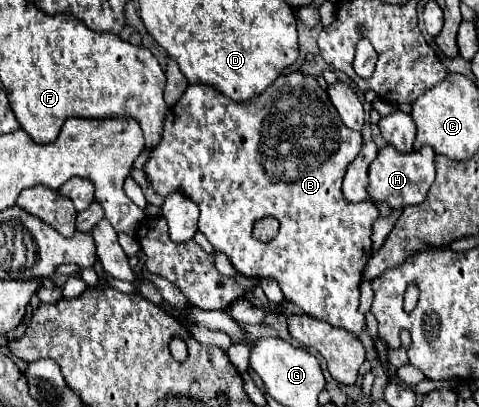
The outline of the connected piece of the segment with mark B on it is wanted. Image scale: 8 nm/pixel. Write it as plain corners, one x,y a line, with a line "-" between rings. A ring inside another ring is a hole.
294,71
294,73
290,73
290,75
280,75
280,77
276,79
276,83
272,83
272,85
270,85
264,93
260,93
258,97
254,97
252,101
248,101
248,103
244,103
244,105
234,103
232,99
224,97
222,93
218,93
218,91
216,91
214,87
210,87
210,85
188,85
188,89
186,89
186,91
184,91
184,95
178,99
178,103
176,103
176,105
172,105
172,107
168,109
168,113
166,113
166,117
164,117
164,127
162,127
162,139
160,139
160,143
158,143
156,147
152,147
152,149
150,149
148,159
146,159
146,163
144,163
144,173
146,173
146,177
148,177
150,185
154,187
154,191
156,191
158,195
166,197
166,195
170,195
170,193
174,193
174,191
182,191
188,199
192,199
192,201
198,205
198,209
200,209
200,221
198,221
198,229
200,229
200,233
202,233
202,235
204,235
204,237
206,237
206,239
214,245
214,249
216,249
216,251
220,251
220,253
228,255
228,259
232,261
234,269
236,269
240,275
250,277
250,279
274,279
274,281
278,281
278,285
280,285
280,289
282,289
284,297
286,297
288,301
296,303
298,307
302,307
302,311
304,311
306,315
316,317
316,319
320,319
320,321
328,321
328,323
332,323
332,325
338,325
338,327
344,327
346,331
350,331
350,333
354,333
354,335
358,337
362,331
366,331
366,317
364,317
364,313
360,313
360,311
358,311
358,305
360,305
360,281
362,281
364,267
366,267
366,263
368,263
368,259
370,259
370,255
372,255
370,229
372,229
374,219
380,215
372,203
368,203
368,201
364,201
364,203
350,203
350,201
346,201
346,199
344,199
344,195
342,195
342,191
340,191
340,187
342,187
342,179
344,179
344,173
346,173
346,167
348,167
348,163
352,163
352,161
358,157
360,147
362,147
362,135
360,135
358,131
348,129
348,127
340,121
340,117
338,117
338,113
336,113
336,109
334,109
334,105
332,105
330,97
328,97
328,93
326,93
326,91
318,85
316,77
314,77
314,75
304,75
304,73
300,73
300,71
-
264,217
274,217
274,219
278,219
278,223
280,223
280,231
278,231
278,235
276,235
274,239
266,241
266,243
262,243
260,239
256,239
256,237
252,235
254,223
256,223
256,221
260,221
260,219
264,219

